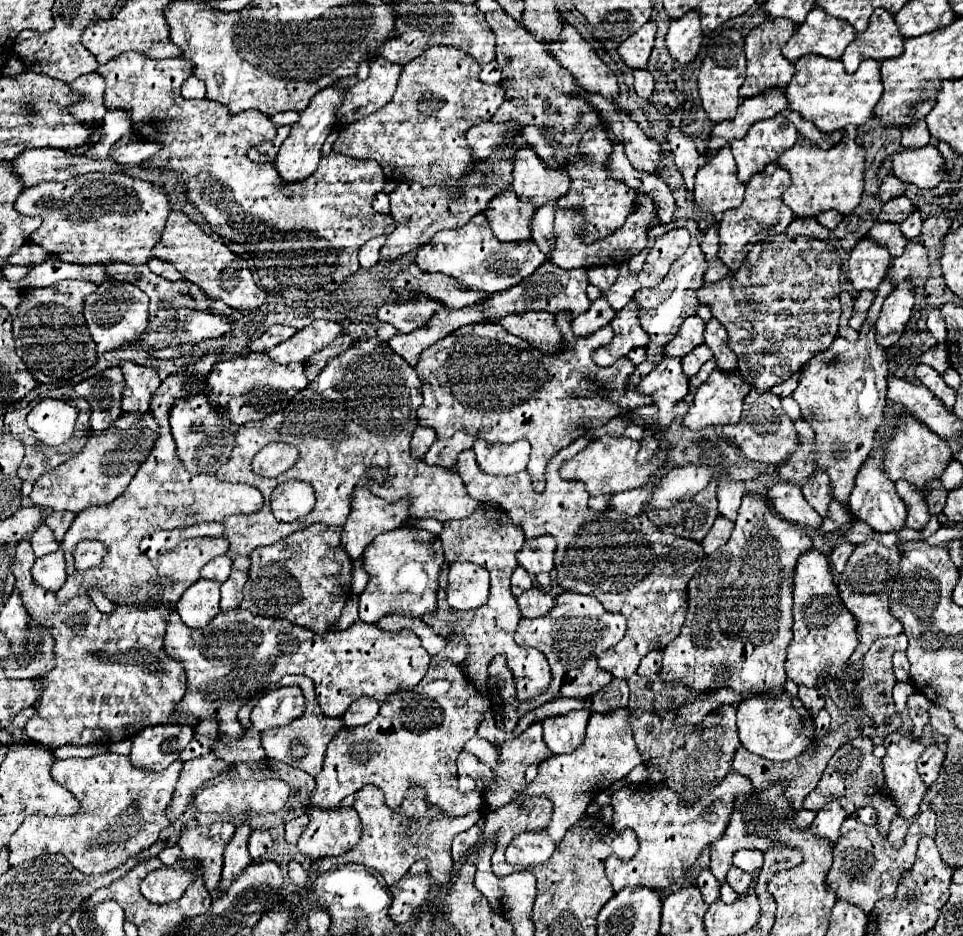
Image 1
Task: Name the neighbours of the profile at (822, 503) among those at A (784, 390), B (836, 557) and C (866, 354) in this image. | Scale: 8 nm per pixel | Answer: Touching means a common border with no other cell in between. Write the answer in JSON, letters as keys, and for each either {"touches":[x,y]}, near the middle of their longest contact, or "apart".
{"A":"apart","B":"apart","C":{"touches":[828,481]}}

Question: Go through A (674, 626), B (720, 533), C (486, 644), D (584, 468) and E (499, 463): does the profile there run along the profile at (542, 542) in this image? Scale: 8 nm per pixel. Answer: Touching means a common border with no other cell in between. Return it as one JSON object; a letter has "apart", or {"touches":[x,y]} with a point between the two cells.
{"A":{"touches":[555,540]},"B":"apart","C":{"touches":[517,551]},"D":"apart","E":"apart"}

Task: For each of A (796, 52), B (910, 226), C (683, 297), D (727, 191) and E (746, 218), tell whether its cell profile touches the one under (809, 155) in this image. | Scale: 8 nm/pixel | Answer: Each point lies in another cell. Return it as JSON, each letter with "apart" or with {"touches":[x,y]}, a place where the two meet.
{"A":"apart","B":"apart","C":"apart","D":"apart","E":{"touches":[786,189]}}

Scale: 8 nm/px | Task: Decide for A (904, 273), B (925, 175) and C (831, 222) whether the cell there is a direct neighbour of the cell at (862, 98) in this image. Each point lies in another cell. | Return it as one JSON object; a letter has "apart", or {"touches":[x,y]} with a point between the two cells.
{"A":"apart","B":"apart","C":"apart"}

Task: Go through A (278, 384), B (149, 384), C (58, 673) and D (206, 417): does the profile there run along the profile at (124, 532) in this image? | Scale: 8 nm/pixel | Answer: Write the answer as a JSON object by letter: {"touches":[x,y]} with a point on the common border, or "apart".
{"A":{"touches":[211,368]},"B":{"touches":[153,394]},"C":{"touches":[71,597]},"D":{"touches":[173,437]}}

